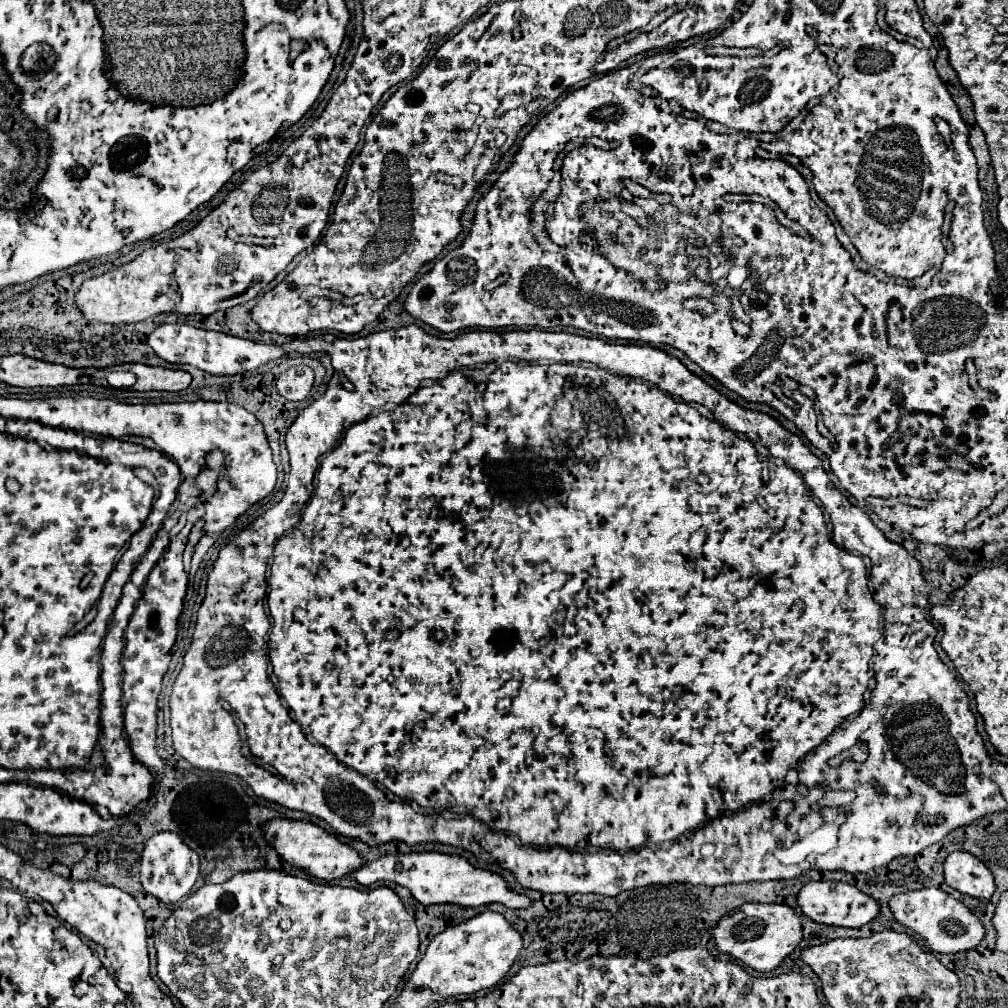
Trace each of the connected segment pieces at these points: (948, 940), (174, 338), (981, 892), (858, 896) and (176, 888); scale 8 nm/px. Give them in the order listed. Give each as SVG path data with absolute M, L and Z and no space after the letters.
M936 887L900 893L890 899L890 909L892 909L896 921L910 927L922 939L926 939L928 947L934 953L962 953L962 951L976 949L986 935L982 921L968 907L964 907L952 895L948 895Z
M168 323L160 325L150 333L148 345L154 349L158 357L162 357L168 363L186 363L212 375L238 375L244 371L254 371L260 365L286 355L284 347L280 345L254 343L254 341L232 337L218 331L206 331L192 325L168 325Z
M956 851L946 857L944 875L952 889L976 899L990 899L996 889L992 871L966 851Z
M818 881L818 883L808 883L802 887L798 893L798 905L802 907L802 913L808 915L816 923L824 925L838 925L838 927L862 927L870 923L872 919L878 917L880 905L860 889L848 883L838 883L838 881Z
M164 831L146 841L146 847L140 859L140 881L144 891L172 905L192 891L196 879L198 879L198 855L192 849L188 849L176 833Z

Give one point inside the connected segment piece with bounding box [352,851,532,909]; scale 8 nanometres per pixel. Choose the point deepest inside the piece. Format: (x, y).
(433, 878)

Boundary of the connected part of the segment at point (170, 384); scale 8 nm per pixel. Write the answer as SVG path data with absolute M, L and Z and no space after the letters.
M136 365L136 391L182 391L190 385L190 373L166 367Z

